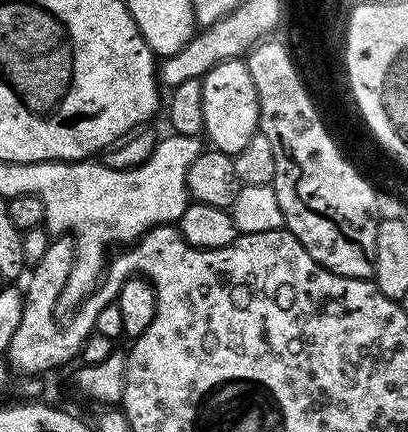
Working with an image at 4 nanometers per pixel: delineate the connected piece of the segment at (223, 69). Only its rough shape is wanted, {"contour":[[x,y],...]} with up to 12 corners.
{"contour":[[248,61],[201,79],[204,137],[224,154],[259,133]]}

